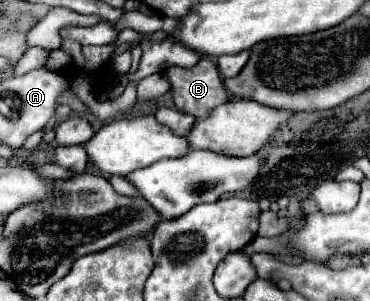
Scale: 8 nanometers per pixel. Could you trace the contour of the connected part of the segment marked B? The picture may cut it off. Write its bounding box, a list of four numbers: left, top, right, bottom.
[166,58,228,118]

